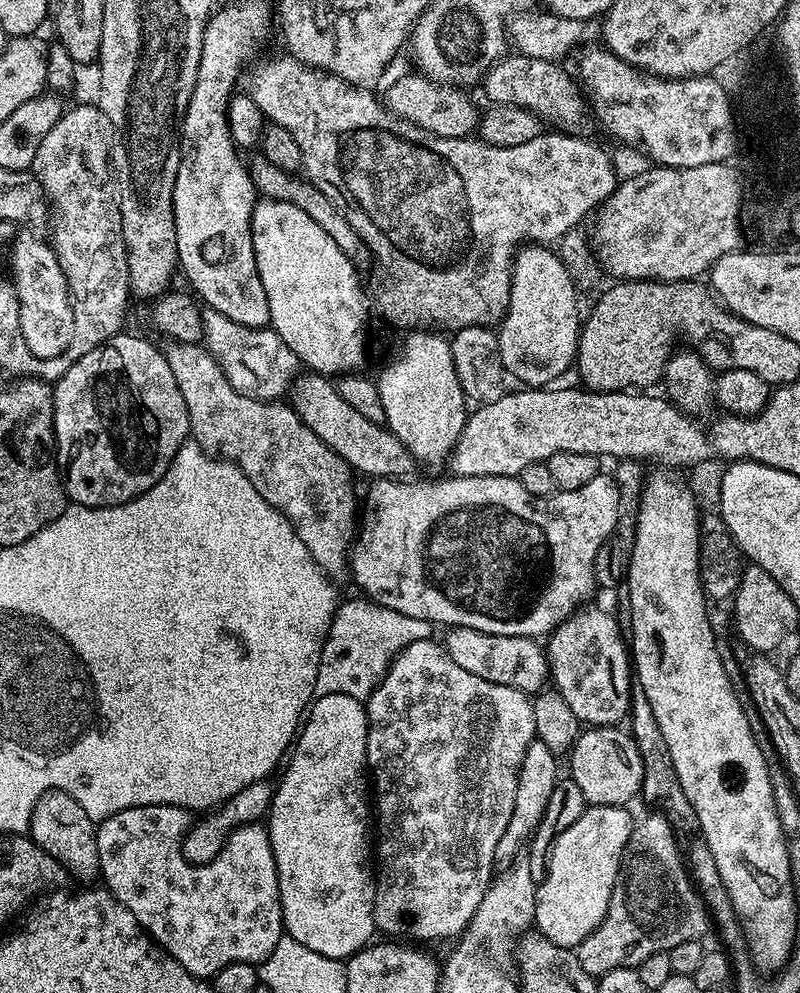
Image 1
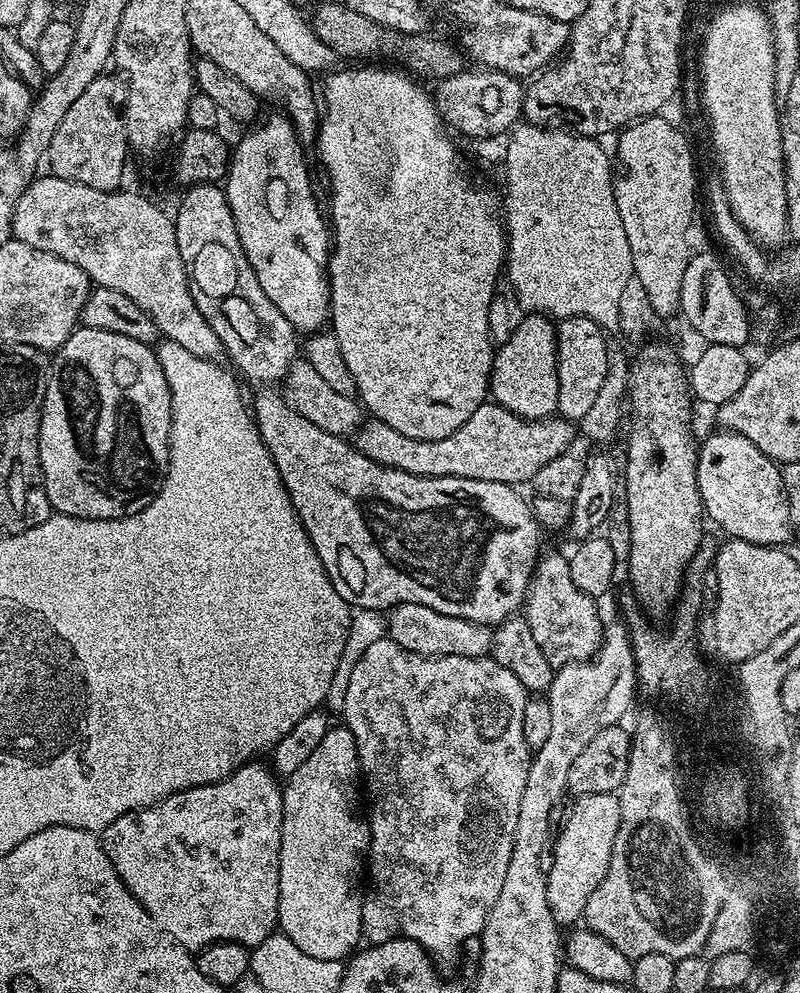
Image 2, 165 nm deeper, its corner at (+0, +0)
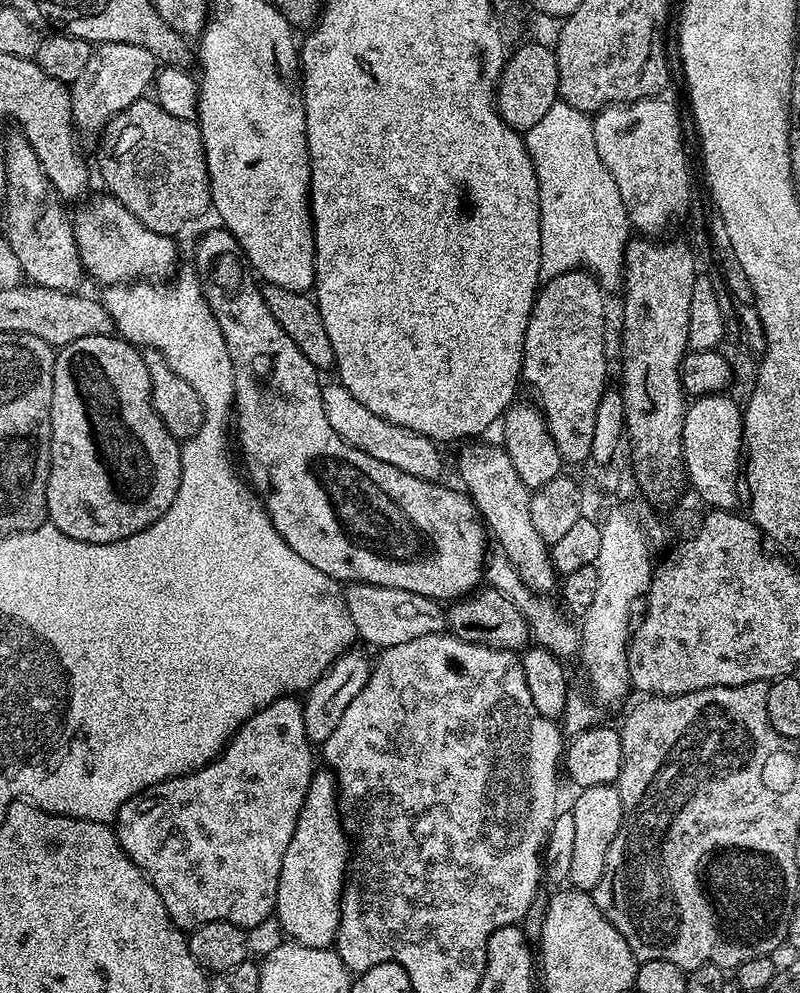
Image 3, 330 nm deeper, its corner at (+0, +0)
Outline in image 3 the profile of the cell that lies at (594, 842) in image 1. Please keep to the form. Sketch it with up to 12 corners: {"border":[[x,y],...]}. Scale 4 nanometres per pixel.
{"border":[[616,784],[579,789],[570,805],[567,883],[591,893],[622,826]]}

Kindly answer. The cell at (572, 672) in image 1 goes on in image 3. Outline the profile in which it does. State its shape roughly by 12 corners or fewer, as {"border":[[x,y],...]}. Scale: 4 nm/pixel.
{"border":[[465,443],[463,491],[524,585],[555,589],[532,492],[499,443]]}

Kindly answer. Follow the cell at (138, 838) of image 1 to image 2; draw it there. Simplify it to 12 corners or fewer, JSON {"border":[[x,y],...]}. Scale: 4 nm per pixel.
{"border":[[249,762],[114,818],[106,858],[195,954],[278,928],[281,781]]}

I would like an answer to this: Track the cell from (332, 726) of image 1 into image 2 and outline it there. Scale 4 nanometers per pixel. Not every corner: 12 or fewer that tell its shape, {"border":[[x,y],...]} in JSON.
{"border":[[354,734],[283,781],[278,928],[347,961],[368,830]]}

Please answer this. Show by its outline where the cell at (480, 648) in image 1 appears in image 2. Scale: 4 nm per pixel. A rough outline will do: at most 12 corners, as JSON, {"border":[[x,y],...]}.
{"border":[[398,604],[390,639],[414,654],[478,658],[489,625]]}

